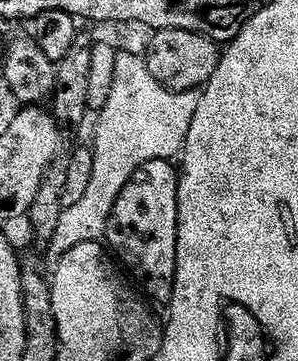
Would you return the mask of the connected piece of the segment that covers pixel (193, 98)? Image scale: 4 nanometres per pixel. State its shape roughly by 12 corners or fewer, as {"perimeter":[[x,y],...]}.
{"perimeter":[[141,53],[116,56],[92,181],[63,210],[55,259],[102,242],[141,166],[186,145],[198,90],[165,90]]}

